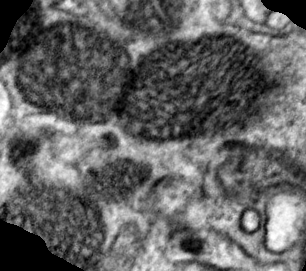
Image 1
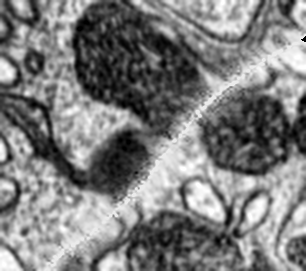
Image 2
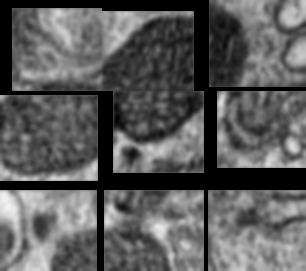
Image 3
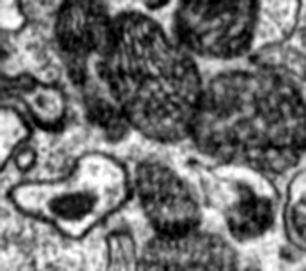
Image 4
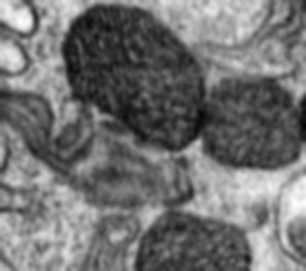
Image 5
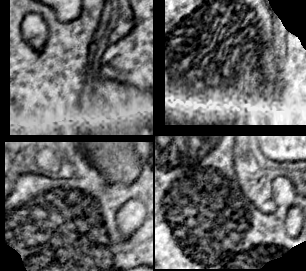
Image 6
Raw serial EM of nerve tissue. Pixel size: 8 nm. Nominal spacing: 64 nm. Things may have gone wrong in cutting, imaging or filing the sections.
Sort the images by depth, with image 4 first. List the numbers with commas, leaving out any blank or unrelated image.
4, 1, 3, 5, 6, 2

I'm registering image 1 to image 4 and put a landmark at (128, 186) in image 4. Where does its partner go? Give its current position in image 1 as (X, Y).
(147, 191)

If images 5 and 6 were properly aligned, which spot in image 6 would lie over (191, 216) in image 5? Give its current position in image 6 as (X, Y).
(101, 217)

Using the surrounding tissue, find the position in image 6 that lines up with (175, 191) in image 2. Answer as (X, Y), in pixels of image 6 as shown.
(122, 193)

